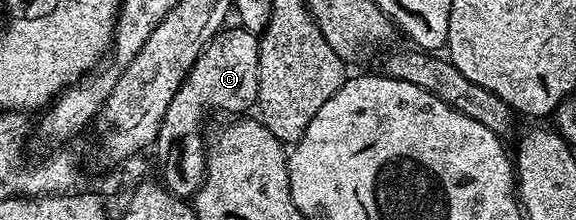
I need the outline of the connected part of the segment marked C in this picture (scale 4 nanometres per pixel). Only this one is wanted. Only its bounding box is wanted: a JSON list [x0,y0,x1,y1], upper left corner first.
[155,25,261,200]

